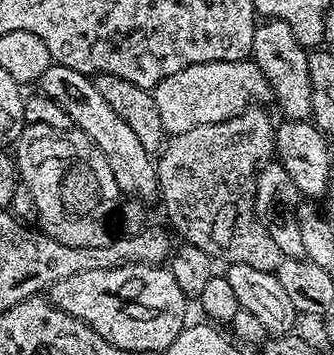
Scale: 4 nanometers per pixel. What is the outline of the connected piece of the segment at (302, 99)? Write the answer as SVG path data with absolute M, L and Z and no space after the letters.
M278 18L258 21L253 37L252 61L267 76L273 98L284 117L290 122L304 122L313 113L311 104L311 72L309 71L310 51L295 40L295 32Z

